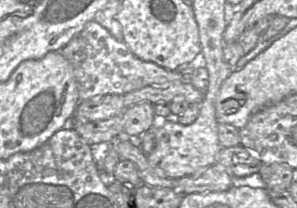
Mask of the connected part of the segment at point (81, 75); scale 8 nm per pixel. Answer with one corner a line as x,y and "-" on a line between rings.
95,19
89,21
63,48
62,56
70,63
77,83
79,101
106,94
124,95
150,85
184,81
179,70
169,70
137,58
123,42
113,37

